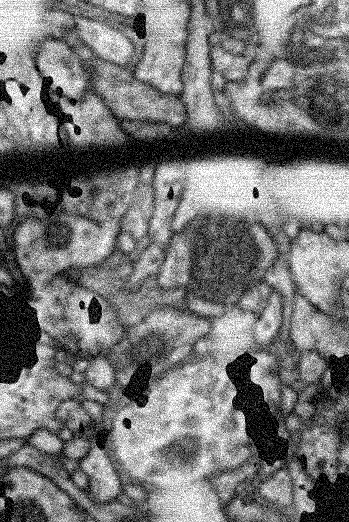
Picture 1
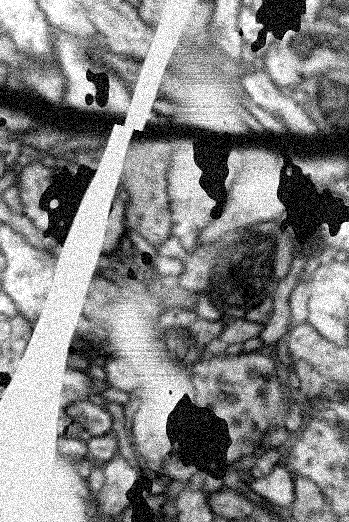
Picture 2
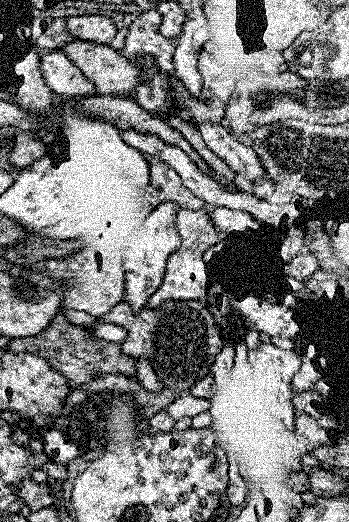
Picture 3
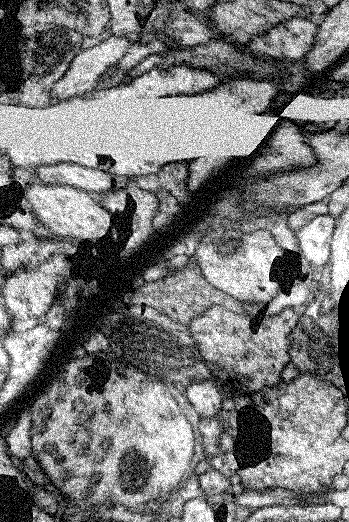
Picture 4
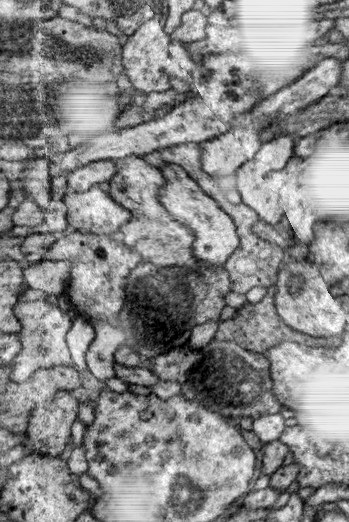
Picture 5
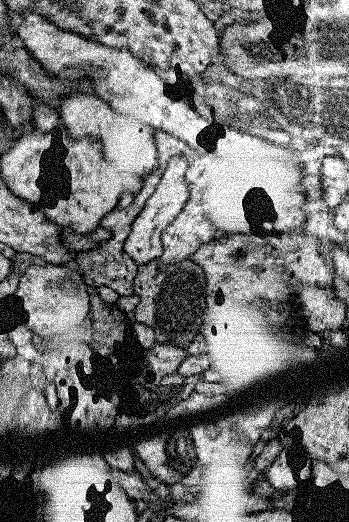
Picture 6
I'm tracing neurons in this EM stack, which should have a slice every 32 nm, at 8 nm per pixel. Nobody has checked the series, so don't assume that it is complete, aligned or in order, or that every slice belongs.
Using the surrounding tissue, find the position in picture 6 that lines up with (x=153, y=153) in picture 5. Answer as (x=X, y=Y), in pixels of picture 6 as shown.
(x=192, y=150)

